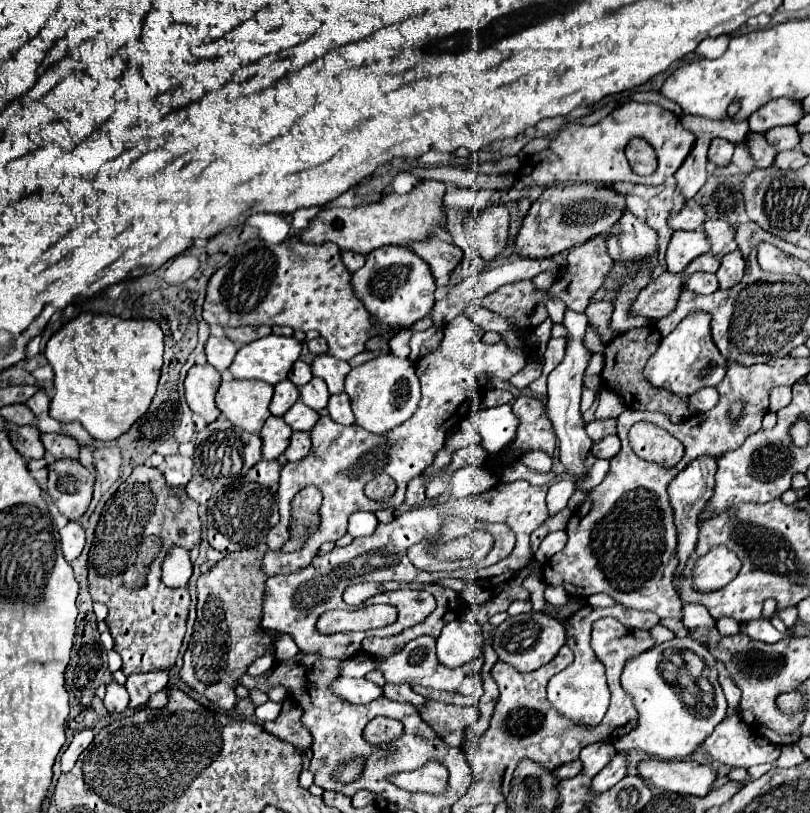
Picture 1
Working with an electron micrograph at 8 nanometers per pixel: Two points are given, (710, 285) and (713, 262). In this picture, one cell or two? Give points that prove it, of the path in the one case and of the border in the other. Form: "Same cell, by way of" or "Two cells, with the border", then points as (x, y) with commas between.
Two cells, with the border (684, 286), (687, 285), (688, 280), (696, 272), (715, 273)

